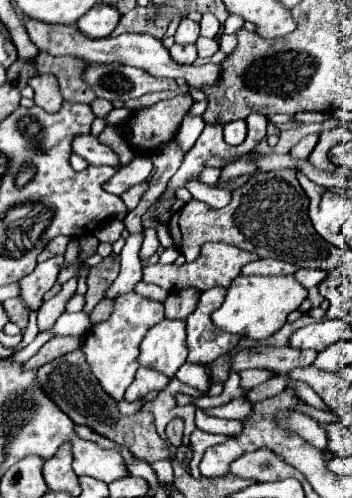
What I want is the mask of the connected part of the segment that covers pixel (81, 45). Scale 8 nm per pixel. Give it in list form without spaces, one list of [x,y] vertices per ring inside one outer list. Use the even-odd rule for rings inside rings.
[[[25,18],[25,28],[29,32],[31,42],[39,48],[45,50],[53,56],[61,56],[61,54],[71,54],[77,58],[83,58],[87,62],[103,62],[103,64],[111,64],[111,62],[119,62],[119,64],[129,64],[129,66],[137,66],[147,70],[151,76],[157,78],[185,78],[187,84],[191,86],[211,86],[217,82],[221,68],[217,64],[205,64],[205,66],[183,66],[173,62],[173,58],[169,56],[169,50],[161,44],[161,40],[149,36],[149,34],[121,34],[117,38],[107,36],[107,38],[87,38],[85,34],[81,34],[77,30],[75,24],[47,24],[47,22],[37,22],[33,18]]]

